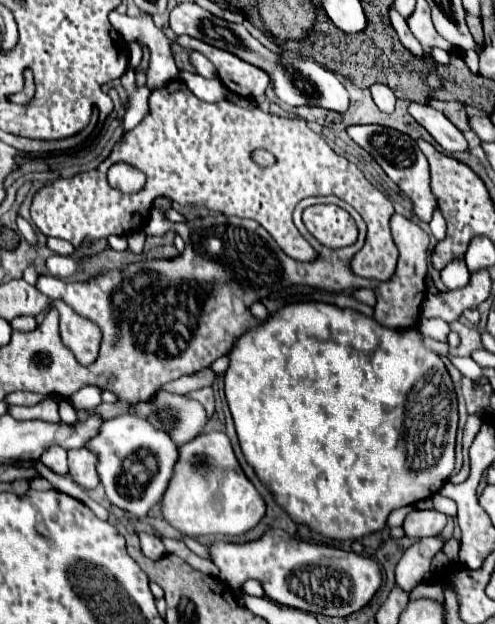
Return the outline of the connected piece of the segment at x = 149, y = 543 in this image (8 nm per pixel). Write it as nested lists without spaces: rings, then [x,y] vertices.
[[[139,532],[139,542],[141,542],[141,552],[143,552],[147,558],[151,558],[151,560],[163,558],[165,548],[163,548],[163,542],[161,542],[157,536]]]

